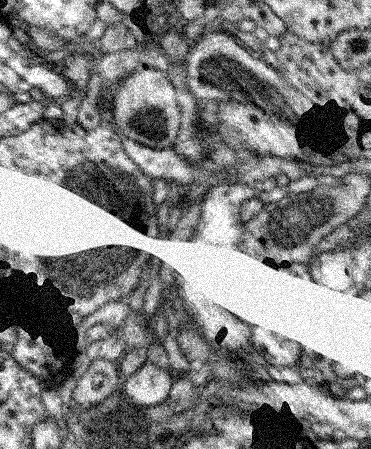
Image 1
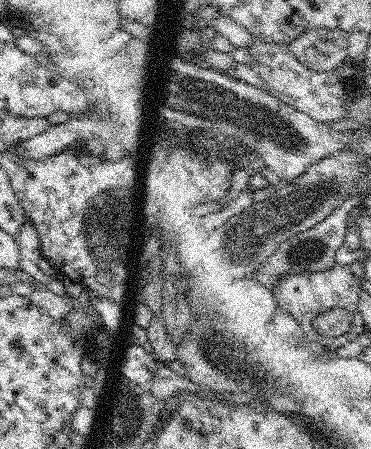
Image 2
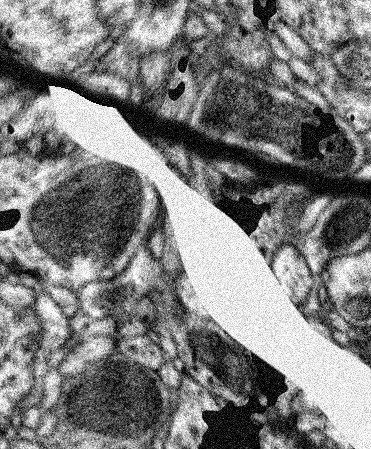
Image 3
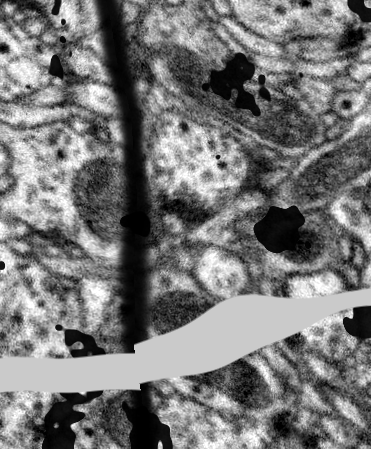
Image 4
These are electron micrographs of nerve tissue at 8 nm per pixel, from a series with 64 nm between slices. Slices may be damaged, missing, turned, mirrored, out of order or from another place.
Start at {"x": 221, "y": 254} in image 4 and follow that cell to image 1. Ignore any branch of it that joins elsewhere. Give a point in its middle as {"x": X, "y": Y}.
{"x": 276, "y": 344}

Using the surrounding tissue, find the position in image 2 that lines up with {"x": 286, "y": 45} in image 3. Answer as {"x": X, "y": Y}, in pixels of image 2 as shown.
{"x": 234, "y": 40}

